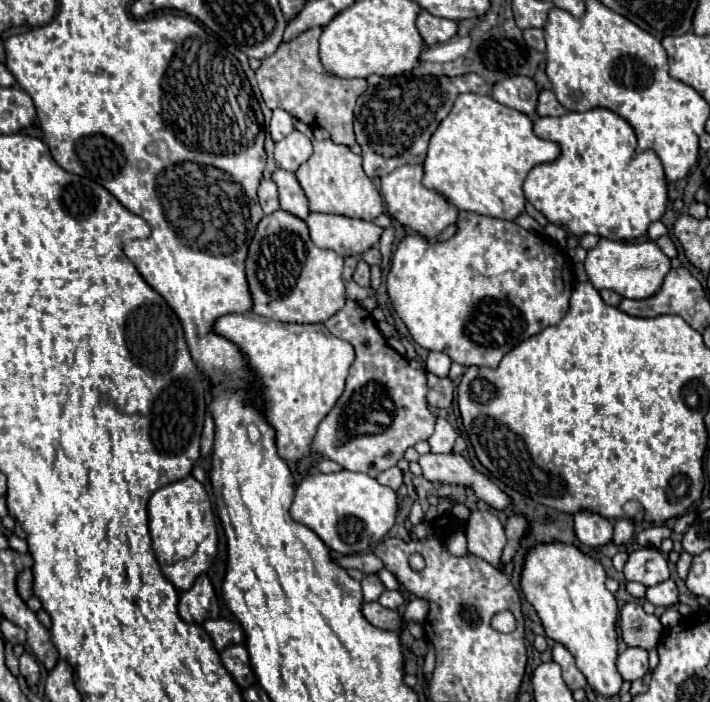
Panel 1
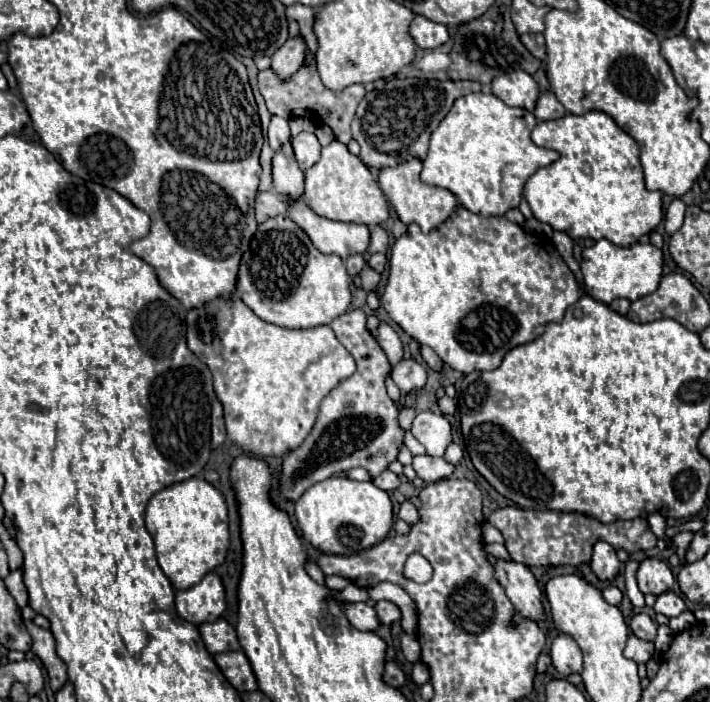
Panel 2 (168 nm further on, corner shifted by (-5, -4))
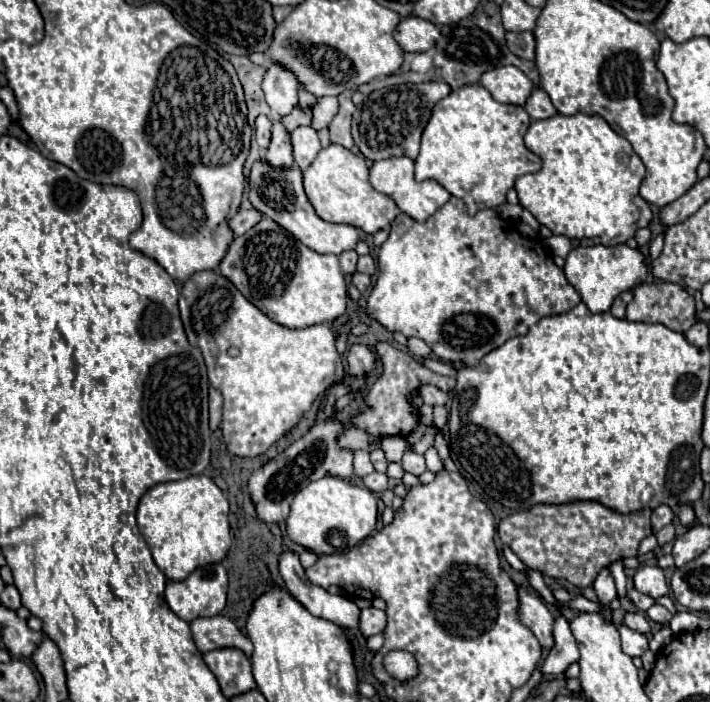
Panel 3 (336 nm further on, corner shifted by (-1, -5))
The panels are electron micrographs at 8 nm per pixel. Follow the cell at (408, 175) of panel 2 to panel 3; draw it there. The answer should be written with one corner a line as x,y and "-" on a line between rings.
401,156
401,158
385,158
385,160
373,162
373,166
369,168
369,182
371,182
371,186
375,190
391,196
395,200
395,204
399,206
401,212
409,214
411,218
415,218
419,222
425,222
451,196
437,180
415,182
415,178
413,178
413,160
407,158
407,156

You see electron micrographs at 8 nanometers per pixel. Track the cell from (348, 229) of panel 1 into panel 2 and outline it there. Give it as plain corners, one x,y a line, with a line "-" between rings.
303,201
289,203
289,215
291,219
309,235
313,245
329,255
339,255
341,259
347,259
349,255
363,255
369,249
369,227
357,225
357,223
343,223
343,221
331,221
315,211
311,211

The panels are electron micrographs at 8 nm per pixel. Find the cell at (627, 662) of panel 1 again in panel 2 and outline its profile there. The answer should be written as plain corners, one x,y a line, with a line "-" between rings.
631,635
627,641
627,647
625,647
625,657
635,661
637,665
647,663
653,657
653,643
637,639
635,635

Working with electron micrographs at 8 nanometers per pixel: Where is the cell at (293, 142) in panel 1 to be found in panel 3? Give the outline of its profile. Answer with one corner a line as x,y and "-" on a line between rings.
299,126
299,128
295,128
291,132
291,144
293,144
295,164
301,170
305,170
315,160
315,156
321,150
319,138
317,138
317,130
311,128
311,126

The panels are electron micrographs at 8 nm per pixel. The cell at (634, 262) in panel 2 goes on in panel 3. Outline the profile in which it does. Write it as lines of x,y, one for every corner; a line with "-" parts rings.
619,244
619,246
613,246
613,248
607,248
607,246
591,246
591,248
577,246
567,254
563,272
565,272
567,282
579,292
583,304
591,312
609,312
613,298
617,298
623,290
631,290
631,288
635,288
637,284
643,282
643,278
647,276
647,266
645,266
643,254
635,248
625,246
625,244

